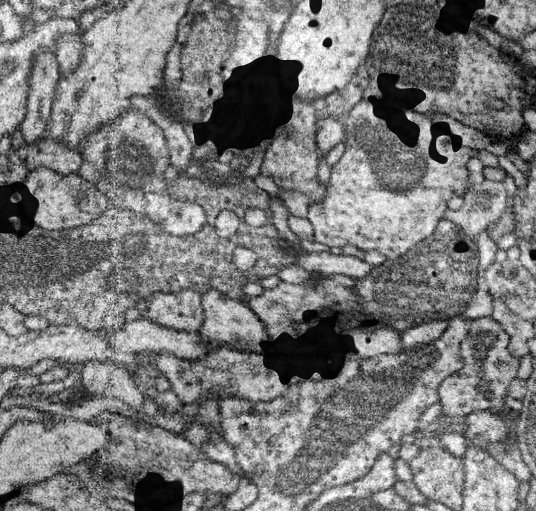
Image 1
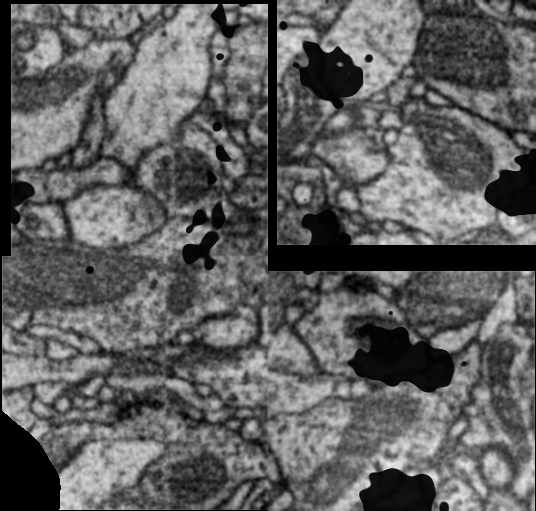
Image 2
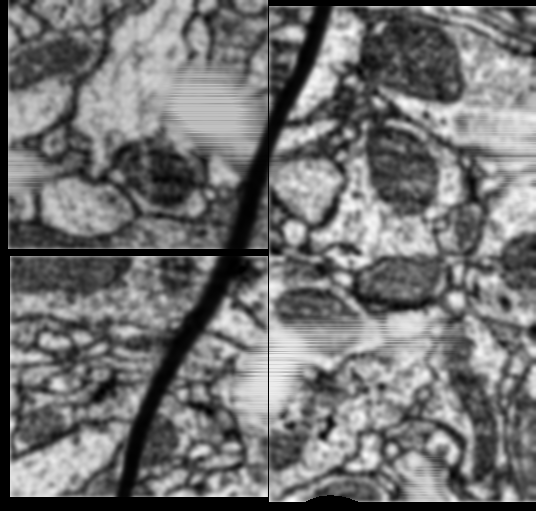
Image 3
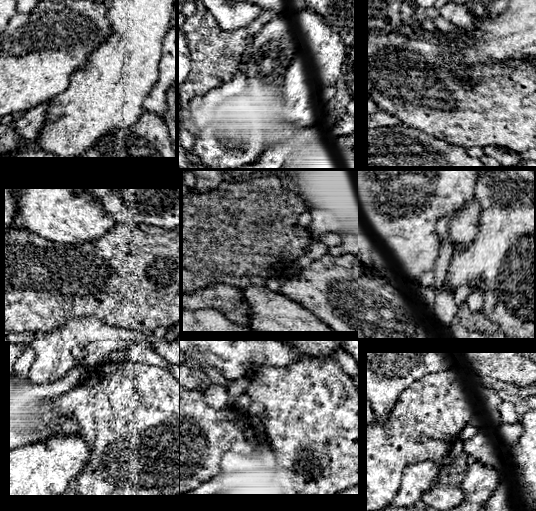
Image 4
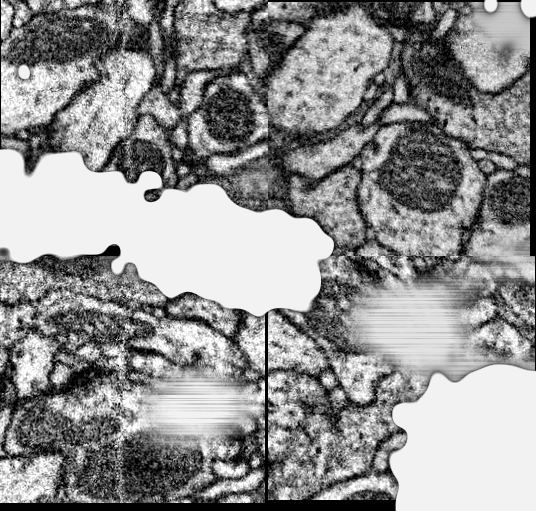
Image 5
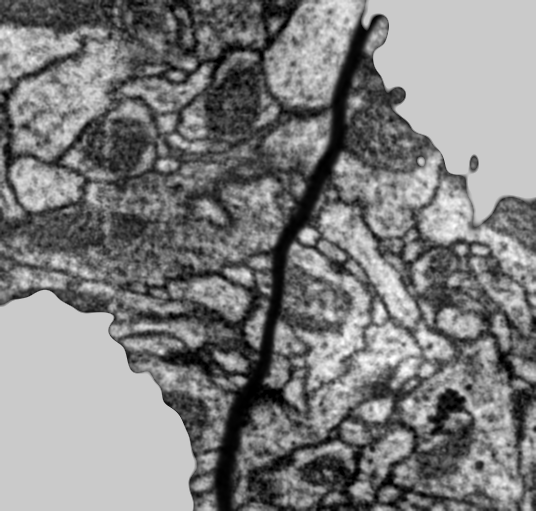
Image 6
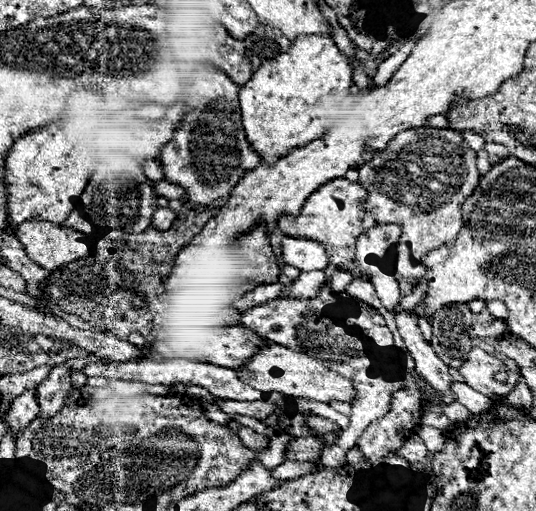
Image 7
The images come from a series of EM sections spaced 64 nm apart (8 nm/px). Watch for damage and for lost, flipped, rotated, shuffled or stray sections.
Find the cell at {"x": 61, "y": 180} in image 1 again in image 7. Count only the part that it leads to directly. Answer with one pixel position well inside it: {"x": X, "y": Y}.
{"x": 51, "y": 246}

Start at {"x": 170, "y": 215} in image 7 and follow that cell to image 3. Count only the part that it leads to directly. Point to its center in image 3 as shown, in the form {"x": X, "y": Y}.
{"x": 227, "y": 180}

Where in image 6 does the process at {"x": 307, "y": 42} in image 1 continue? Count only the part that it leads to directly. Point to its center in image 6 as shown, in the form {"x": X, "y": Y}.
{"x": 314, "y": 59}

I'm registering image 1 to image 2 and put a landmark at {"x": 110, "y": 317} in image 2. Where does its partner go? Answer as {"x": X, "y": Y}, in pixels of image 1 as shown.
{"x": 66, "y": 298}

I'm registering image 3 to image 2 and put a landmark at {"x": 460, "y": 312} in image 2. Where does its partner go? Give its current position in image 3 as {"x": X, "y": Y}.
{"x": 412, "y": 298}

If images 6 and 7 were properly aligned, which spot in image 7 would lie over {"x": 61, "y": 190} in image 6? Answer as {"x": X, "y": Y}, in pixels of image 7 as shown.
{"x": 69, "y": 244}

